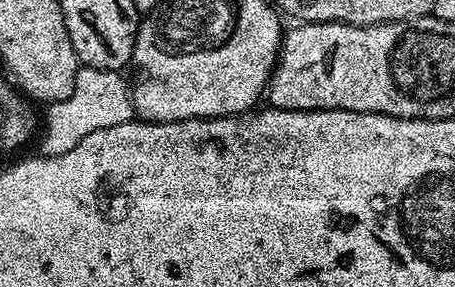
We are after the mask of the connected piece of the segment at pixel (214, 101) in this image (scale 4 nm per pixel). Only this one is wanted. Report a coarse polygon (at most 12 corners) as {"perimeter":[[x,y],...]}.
{"perimeter":[[139,30],[129,85],[153,122],[254,110],[279,53],[223,49],[171,61]]}

